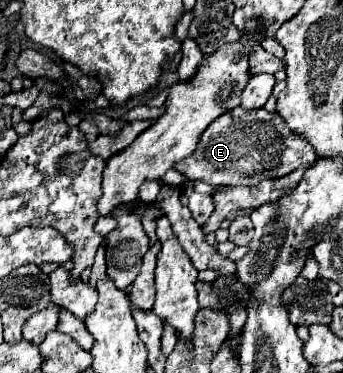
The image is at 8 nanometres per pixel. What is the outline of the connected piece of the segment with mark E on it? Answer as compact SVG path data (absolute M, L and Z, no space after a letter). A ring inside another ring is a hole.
M237 106L211 122L211 128L199 140L199 148L187 160L175 164L175 170L189 180L203 180L207 184L257 186L265 178L281 178L301 164L311 164L315 158L315 148L303 136L289 132L277 112L267 112L265 108L243 110Z

